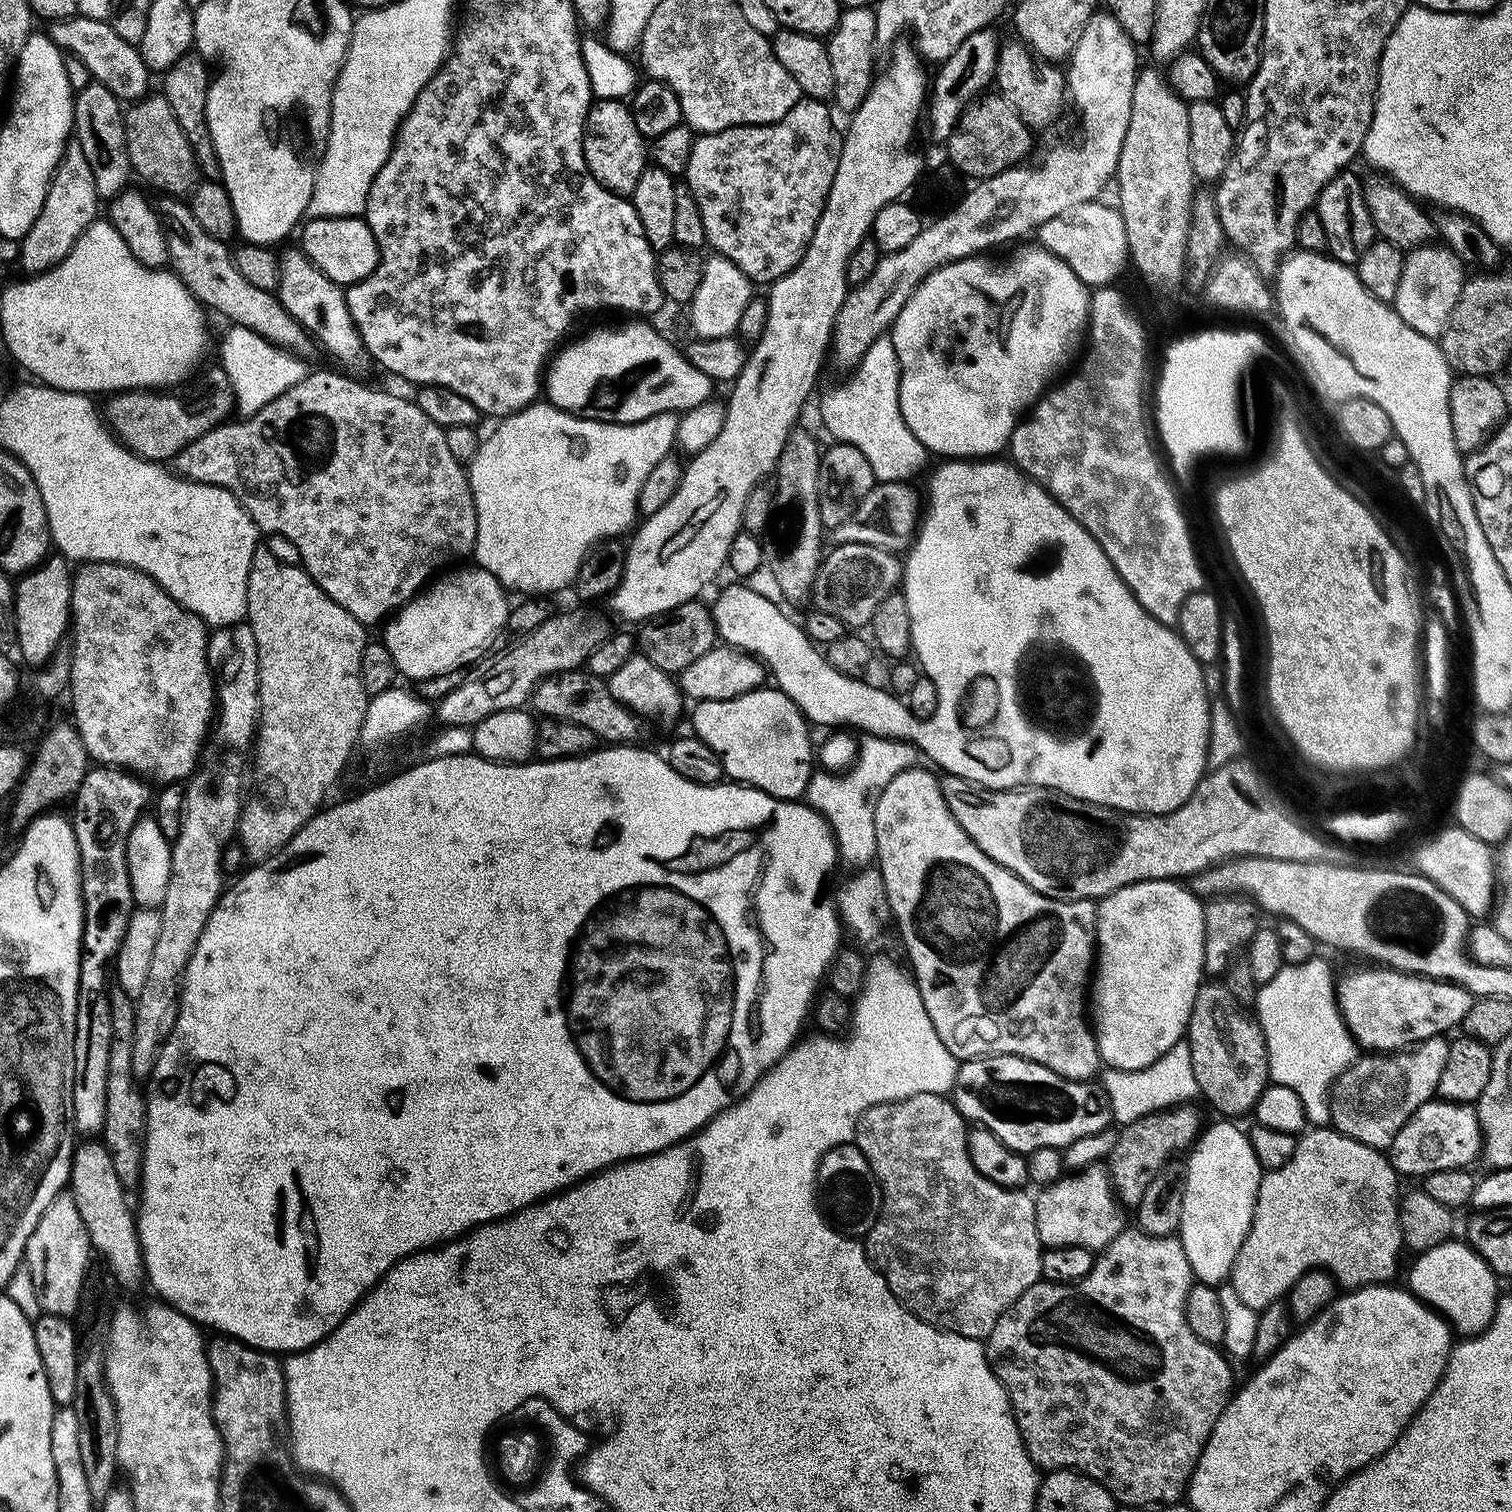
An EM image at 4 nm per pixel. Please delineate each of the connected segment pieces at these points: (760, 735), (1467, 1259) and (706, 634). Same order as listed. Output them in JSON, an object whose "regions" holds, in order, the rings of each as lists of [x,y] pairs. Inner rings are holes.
{"regions":[[[[761,686],[725,700],[702,700],[692,712],[691,731],[718,758],[729,781],[761,788],[779,800],[799,801],[807,793],[814,771],[809,721],[779,687]]],[[[1451,1238],[1433,1249],[1419,1253],[1415,1259],[1406,1281],[1409,1292],[1440,1313],[1461,1337],[1476,1336],[1486,1330],[1486,1326],[1490,1326],[1496,1316],[1498,1277],[1467,1242]]],[[[699,599],[682,602],[674,610],[664,612],[661,616],[643,621],[638,631],[638,652],[646,657],[658,670],[669,674],[678,674],[690,662],[702,658],[711,648],[717,647],[716,624],[712,621],[712,610],[707,603],[700,604]]]]}

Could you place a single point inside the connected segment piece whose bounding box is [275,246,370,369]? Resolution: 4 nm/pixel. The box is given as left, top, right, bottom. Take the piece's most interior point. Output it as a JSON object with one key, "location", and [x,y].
{"location":[318,304]}

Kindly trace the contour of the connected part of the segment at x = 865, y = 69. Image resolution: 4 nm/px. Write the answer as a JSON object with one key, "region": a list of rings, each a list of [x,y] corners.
{"region":[[[871,7],[844,8],[836,29],[827,37],[826,43],[830,54],[830,67],[834,70],[832,100],[845,114],[854,113],[858,110],[858,106],[862,106],[866,94],[872,89],[874,73],[877,71],[875,11]]]}

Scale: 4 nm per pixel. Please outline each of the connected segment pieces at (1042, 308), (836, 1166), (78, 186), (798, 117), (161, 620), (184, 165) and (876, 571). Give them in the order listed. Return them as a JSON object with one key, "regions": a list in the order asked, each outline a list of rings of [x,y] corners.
{"regions":[[[[1020,248],[1004,265],[987,264],[983,255],[967,256],[964,260],[956,260],[953,264],[941,264],[924,279],[910,294],[906,306],[898,314],[898,318],[890,329],[890,337],[894,350],[901,364],[900,404],[902,418],[906,426],[913,432],[915,438],[925,445],[929,453],[937,452],[940,458],[992,458],[1000,451],[1009,447],[1012,433],[1022,417],[1040,399],[1042,393],[1049,387],[1048,379],[1055,374],[1056,368],[1064,368],[1068,359],[1080,348],[1080,331],[1090,324],[1090,288],[1084,284],[1062,262],[1045,248]]],[[[855,1143],[838,1144],[826,1152],[816,1171],[816,1195],[823,1215],[830,1221],[831,1227],[849,1238],[863,1238],[874,1226],[880,1213],[880,1183],[874,1178],[864,1155],[856,1149]]],[[[69,143],[48,186],[46,202],[42,202],[38,218],[34,218],[34,226],[19,241],[18,264],[25,268],[25,273],[49,272],[63,262],[70,250],[74,250],[74,242],[78,242],[81,234],[97,219],[96,204],[98,205],[98,197],[94,190],[94,173],[90,171],[86,157],[82,154],[82,146]]],[[[801,98],[778,122],[743,124],[721,132],[706,132],[697,135],[694,150],[690,150],[690,162],[686,162],[682,180],[694,194],[698,210],[702,210],[707,247],[712,248],[715,255],[734,262],[753,285],[771,285],[773,280],[794,270],[806,254],[810,238],[814,238],[814,226],[818,226],[830,186],[834,186],[842,143],[828,107],[823,100]]],[[[84,562],[75,569],[72,578],[72,614],[70,617],[70,651],[72,665],[68,679],[67,695],[72,695],[71,719],[81,735],[82,742],[89,757],[97,765],[123,768],[133,774],[149,772],[157,776],[161,785],[167,786],[177,782],[187,781],[196,770],[198,759],[202,754],[202,745],[210,732],[210,725],[214,720],[214,705],[216,703],[216,689],[214,687],[214,672],[207,658],[207,644],[210,629],[202,618],[198,618],[190,610],[182,607],[177,600],[170,598],[164,589],[154,582],[142,570],[132,568],[129,564],[93,564]]],[[[149,94],[143,100],[129,103],[124,113],[124,129],[126,150],[137,177],[141,176],[165,196],[184,198],[195,191],[202,177],[192,142],[182,134],[182,126],[178,126],[178,118],[174,118],[174,110],[170,110],[163,94]]],[[[837,544],[831,549],[833,552],[823,557],[820,569],[816,571],[816,581],[812,583],[811,603],[815,611],[834,614],[849,629],[860,630],[872,619],[874,610],[878,610],[878,602],[886,598],[891,592],[897,591],[902,580],[902,560],[897,553],[888,552],[885,548],[870,546],[869,544]]]]}

